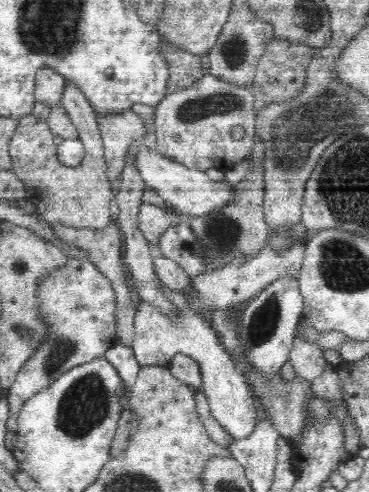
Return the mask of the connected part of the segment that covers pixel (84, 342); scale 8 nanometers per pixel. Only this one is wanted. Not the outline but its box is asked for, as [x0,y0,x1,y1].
[6,257,117,430]

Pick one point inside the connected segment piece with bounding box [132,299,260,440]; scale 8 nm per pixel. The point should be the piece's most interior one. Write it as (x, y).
(158, 337)

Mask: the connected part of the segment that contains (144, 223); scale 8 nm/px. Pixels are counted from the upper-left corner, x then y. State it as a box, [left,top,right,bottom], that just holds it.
[137,202,183,248]

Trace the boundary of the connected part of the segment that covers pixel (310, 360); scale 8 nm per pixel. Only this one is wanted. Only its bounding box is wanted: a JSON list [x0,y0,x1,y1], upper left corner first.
[289,337,330,381]

